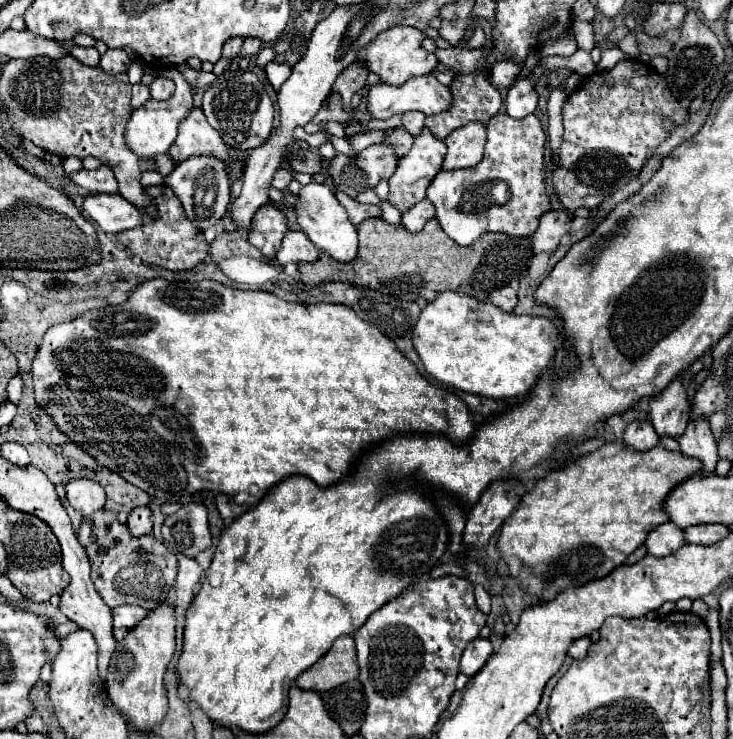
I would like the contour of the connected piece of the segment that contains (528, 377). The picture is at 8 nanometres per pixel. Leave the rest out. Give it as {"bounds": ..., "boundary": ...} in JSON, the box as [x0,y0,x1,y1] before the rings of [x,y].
{"bounds":[412,291,562,399],"boundary":[[[454,291],[440,293],[422,309],[420,319],[414,327],[412,341],[422,363],[434,379],[490,399],[510,399],[520,393],[528,393],[536,385],[540,375],[552,367],[556,351],[562,349],[562,337],[552,319],[506,313],[492,303],[484,303]]]}

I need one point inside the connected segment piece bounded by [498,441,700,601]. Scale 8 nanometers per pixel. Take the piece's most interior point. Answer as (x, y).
(577, 524)

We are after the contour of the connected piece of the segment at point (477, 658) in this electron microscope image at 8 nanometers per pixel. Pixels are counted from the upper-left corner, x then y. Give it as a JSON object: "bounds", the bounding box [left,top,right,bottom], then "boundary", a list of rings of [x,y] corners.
{"bounds":[460,639,494,677],"boundary":[[[474,639],[470,641],[470,645],[464,649],[462,661],[460,661],[460,671],[466,673],[468,677],[474,677],[476,671],[480,671],[484,667],[484,661],[488,661],[488,657],[494,653],[494,647],[488,639]]]}

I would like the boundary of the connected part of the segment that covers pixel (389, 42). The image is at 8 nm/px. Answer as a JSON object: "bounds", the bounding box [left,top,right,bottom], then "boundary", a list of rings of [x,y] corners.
{"bounds":[356,27,438,85],"boundary":[[[392,27],[392,29],[386,29],[384,33],[380,33],[370,45],[360,49],[360,53],[356,53],[356,61],[362,61],[364,67],[370,69],[372,73],[376,73],[382,83],[402,85],[412,77],[432,73],[432,69],[438,63],[438,59],[432,53],[428,53],[426,49],[420,47],[422,39],[424,39],[424,33],[418,29]]]}

